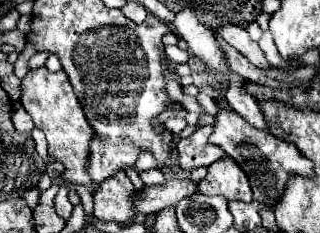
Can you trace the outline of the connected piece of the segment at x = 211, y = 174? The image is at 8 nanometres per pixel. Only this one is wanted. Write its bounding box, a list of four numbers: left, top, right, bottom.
[199,157,253,203]

